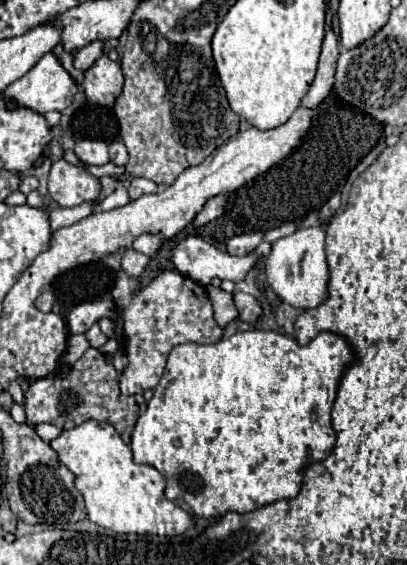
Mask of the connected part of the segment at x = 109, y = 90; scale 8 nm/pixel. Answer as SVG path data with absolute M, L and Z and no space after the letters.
M107 40L103 46L101 58L85 72L83 92L89 104L111 108L117 96L123 92L123 74L121 66L109 60L109 52L117 46L117 40Z

